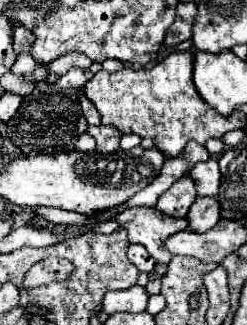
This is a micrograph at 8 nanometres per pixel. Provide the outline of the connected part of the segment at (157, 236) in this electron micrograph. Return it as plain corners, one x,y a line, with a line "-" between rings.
134,207
116,217
116,223
128,231
130,243
142,243
158,263
170,263
172,253
166,253
166,237
188,227
186,217
174,219
158,209

